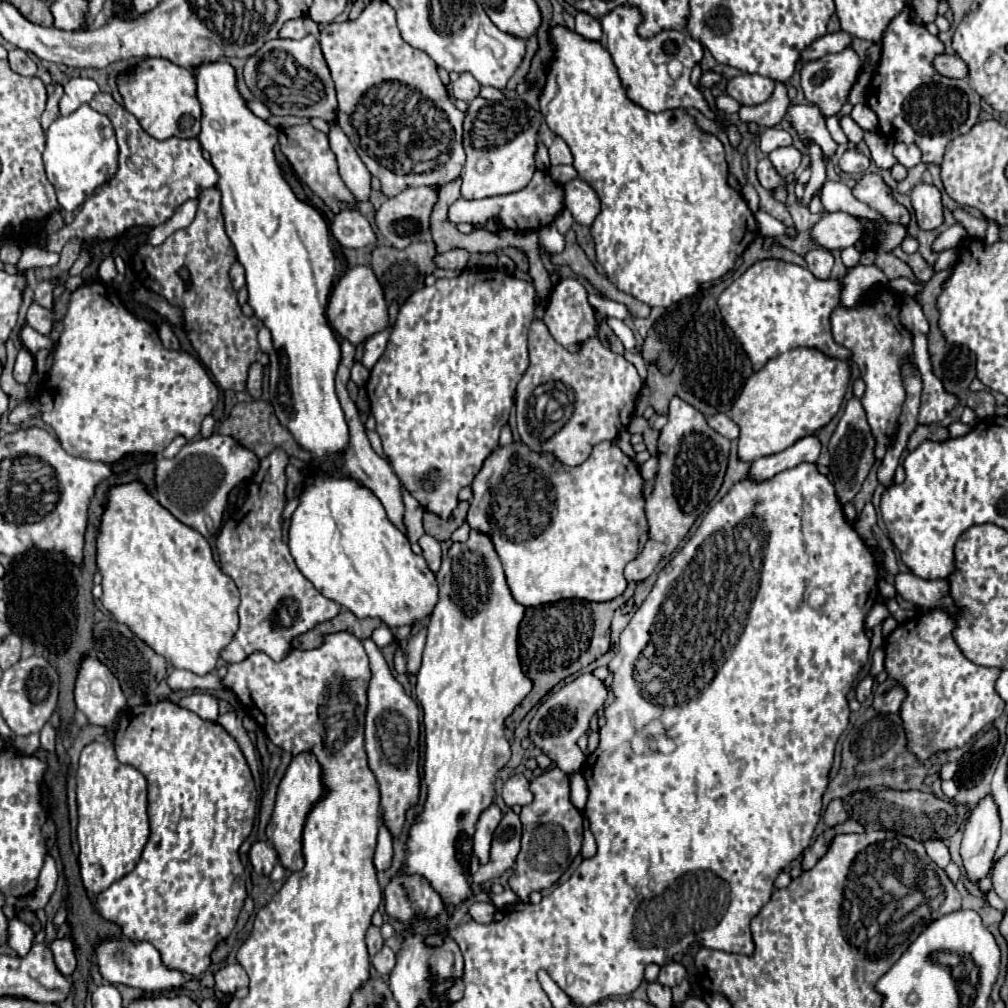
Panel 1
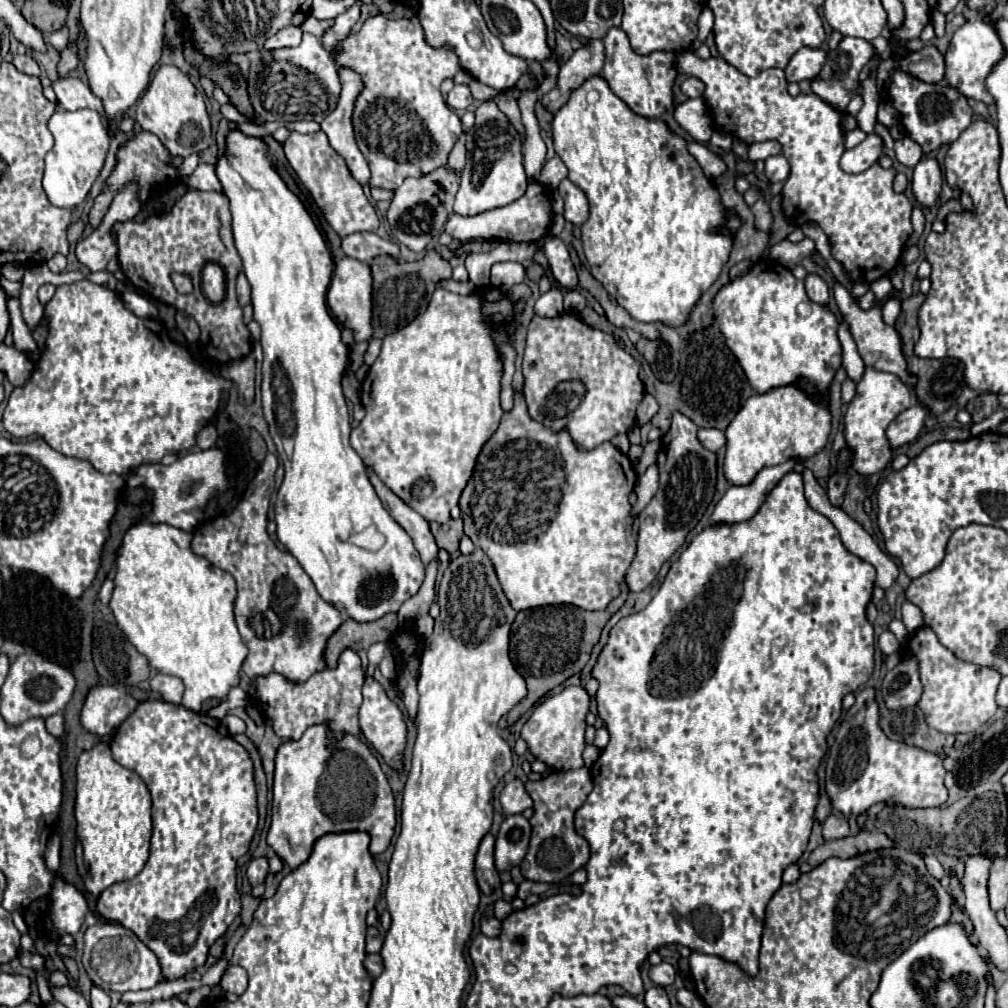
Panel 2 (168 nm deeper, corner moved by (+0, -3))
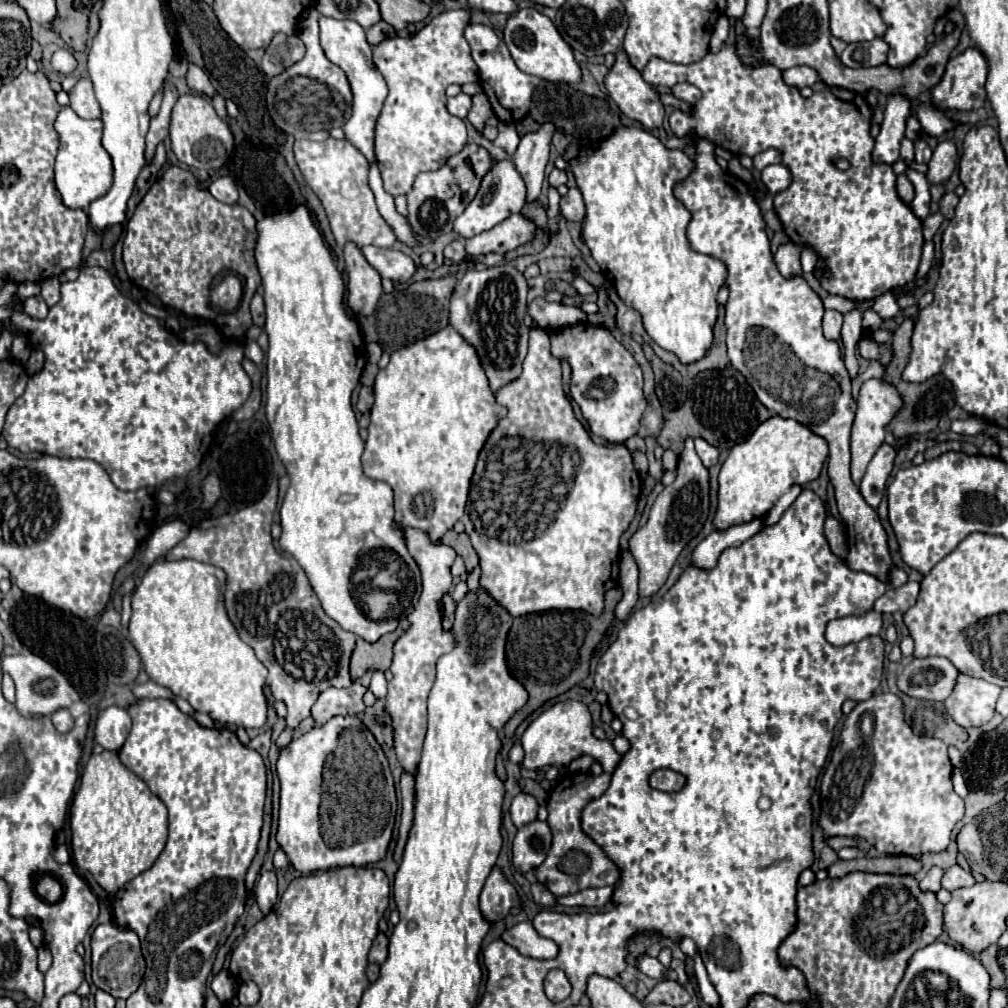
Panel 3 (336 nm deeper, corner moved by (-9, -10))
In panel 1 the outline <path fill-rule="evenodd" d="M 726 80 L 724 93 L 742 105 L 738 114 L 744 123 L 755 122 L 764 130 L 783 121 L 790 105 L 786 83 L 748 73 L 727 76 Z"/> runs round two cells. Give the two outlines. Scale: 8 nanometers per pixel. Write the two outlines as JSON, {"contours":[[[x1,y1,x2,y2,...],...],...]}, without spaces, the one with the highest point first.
{"contours":[[[740,73,727,76,725,94,743,106,757,106,773,95,776,81,758,74]],[[784,82,776,83,773,95,763,104,757,106,742,105,738,111,739,119,744,123,755,122,761,130,780,124,790,105,787,88,788,85]]]}

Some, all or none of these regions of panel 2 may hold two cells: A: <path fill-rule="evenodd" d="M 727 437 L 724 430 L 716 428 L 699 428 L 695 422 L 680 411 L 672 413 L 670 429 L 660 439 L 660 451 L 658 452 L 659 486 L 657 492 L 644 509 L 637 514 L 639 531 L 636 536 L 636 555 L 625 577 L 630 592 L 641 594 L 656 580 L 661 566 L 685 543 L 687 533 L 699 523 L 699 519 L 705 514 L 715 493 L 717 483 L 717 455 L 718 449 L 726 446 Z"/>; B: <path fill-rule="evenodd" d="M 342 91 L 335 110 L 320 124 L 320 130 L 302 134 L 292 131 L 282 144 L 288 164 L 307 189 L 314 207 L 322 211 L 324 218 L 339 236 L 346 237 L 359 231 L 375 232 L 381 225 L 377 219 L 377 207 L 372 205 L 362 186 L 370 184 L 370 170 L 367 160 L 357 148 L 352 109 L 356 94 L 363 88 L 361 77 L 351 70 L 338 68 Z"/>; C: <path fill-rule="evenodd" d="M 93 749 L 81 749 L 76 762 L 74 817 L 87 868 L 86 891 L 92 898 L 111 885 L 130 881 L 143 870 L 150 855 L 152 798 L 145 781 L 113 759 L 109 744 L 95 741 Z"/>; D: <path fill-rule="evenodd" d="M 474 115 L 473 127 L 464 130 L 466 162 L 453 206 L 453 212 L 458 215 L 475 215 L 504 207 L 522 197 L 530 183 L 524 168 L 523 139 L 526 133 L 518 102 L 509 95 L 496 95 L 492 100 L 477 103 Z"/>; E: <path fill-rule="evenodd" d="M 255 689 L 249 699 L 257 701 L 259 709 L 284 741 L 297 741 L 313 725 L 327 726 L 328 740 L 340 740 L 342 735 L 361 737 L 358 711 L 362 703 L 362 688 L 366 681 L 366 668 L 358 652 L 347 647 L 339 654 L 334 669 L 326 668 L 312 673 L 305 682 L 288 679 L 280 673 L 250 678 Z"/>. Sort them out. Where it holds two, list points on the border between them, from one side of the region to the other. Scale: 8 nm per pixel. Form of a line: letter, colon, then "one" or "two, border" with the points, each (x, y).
A: two, border (700, 428), (697, 431), (697, 438), (714, 452)
B: two, border (320, 130), (326, 136), (330, 146), (342, 158), (352, 177), (361, 186)
C: one
D: two, border (492, 99), (508, 119), (523, 138)
E: one

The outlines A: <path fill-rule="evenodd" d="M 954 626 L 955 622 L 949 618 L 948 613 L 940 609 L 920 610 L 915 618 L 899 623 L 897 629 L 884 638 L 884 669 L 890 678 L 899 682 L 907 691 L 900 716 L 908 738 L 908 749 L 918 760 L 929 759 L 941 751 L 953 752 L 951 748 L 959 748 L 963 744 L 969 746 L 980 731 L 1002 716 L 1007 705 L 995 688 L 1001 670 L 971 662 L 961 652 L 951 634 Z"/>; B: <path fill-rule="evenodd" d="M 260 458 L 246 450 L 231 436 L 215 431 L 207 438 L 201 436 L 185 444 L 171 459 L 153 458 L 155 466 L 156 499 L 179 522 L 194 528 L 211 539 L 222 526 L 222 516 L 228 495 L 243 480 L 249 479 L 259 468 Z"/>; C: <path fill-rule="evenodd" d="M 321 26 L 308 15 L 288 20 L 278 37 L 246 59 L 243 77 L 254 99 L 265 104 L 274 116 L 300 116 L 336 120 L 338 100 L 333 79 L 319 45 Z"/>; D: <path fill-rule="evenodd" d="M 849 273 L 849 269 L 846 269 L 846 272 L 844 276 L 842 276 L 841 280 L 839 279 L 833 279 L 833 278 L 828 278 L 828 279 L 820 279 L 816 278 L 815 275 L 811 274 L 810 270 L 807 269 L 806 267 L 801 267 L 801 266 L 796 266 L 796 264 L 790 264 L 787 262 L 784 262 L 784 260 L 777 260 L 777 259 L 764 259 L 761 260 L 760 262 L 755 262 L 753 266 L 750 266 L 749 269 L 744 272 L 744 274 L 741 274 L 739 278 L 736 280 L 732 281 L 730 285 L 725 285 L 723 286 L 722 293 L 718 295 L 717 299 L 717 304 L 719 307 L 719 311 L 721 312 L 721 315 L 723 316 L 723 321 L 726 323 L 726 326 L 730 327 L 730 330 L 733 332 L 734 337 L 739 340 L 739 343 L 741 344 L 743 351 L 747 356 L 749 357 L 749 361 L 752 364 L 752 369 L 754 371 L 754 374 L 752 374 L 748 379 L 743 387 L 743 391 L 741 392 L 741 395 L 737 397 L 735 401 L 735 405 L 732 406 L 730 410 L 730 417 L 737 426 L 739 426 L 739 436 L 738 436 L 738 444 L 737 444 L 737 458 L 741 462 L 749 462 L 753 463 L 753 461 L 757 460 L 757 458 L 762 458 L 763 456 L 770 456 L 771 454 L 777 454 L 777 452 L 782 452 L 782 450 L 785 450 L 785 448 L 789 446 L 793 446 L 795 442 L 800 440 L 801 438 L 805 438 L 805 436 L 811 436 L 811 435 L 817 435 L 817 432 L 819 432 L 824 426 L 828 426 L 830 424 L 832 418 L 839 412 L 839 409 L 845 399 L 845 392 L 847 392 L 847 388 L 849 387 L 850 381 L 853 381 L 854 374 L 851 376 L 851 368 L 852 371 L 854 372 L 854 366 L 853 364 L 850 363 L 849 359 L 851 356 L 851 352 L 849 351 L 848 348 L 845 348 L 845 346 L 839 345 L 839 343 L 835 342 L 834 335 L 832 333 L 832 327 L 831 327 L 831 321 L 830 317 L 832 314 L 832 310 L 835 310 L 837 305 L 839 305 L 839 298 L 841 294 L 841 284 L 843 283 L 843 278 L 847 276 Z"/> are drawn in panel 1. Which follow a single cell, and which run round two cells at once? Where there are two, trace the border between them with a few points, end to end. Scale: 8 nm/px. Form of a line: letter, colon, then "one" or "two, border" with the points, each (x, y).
A: one
B: one
C: two, border (278, 37), (299, 39), (308, 33), (317, 37)
D: two, border (848, 360), (830, 357), (812, 347), (799, 346), (781, 352), (754, 371)

